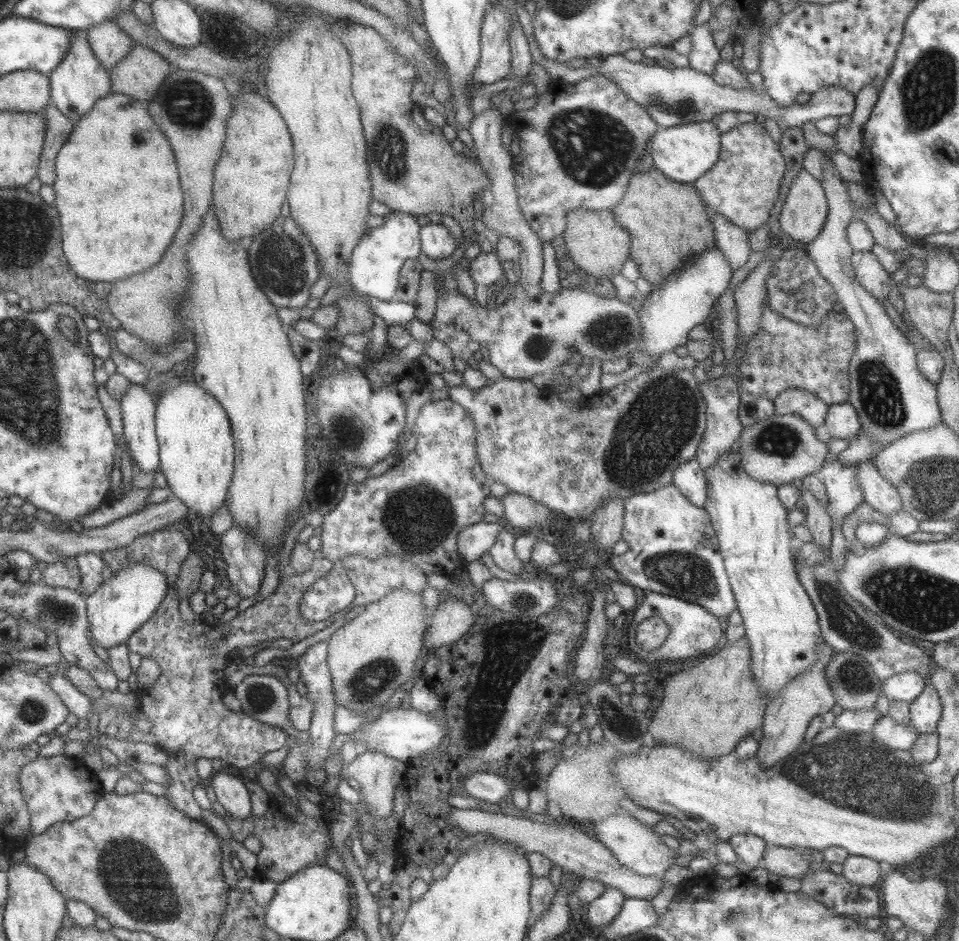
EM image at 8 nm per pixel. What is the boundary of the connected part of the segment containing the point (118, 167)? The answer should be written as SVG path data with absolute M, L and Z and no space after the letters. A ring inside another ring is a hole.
M109 93L103 98L97 99L91 110L84 114L75 122L73 130L69 133L67 140L61 145L57 151L54 160L55 180L52 187L54 190L55 210L59 214L59 222L61 222L61 240L63 240L62 254L71 268L72 272L91 282L107 282L113 283L119 278L131 276L135 272L141 272L145 268L149 268L151 264L159 262L163 250L167 248L167 244L171 242L179 222L181 222L181 206L183 206L183 194L179 190L179 180L177 180L177 170L175 170L176 160L168 143L167 137L163 131L157 126L157 123L151 118L149 111L145 107L145 103L135 100L124 93Z

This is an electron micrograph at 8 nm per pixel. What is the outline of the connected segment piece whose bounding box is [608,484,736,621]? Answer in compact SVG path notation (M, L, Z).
M667 484L653 492L635 493L623 499L623 520L620 532L628 549L620 555L612 555L608 565L613 568L622 582L634 587L642 594L645 591L675 596L706 608L719 620L736 609L728 576L724 570L721 554L718 551L717 537L708 513L704 508L691 504L678 488Z

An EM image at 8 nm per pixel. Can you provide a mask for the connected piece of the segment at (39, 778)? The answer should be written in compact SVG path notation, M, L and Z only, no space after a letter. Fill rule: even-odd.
M63 755L49 757L37 756L21 768L18 782L30 816L29 833L31 835L38 835L45 832L55 822L69 822L70 820L75 820L75 818L89 814L94 807L95 801L101 798L104 793L99 785L99 780L96 778L96 774L85 766L83 759L75 759Z

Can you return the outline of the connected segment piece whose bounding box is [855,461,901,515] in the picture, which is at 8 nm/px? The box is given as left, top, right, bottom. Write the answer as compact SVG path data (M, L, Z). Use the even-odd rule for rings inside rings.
M871 461L857 462L855 466L864 501L873 510L885 515L901 511L899 493L879 474Z

